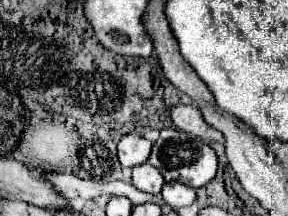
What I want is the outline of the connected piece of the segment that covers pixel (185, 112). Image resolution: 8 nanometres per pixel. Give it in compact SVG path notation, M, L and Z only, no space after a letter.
M175 106L175 108L171 108L171 120L173 120L175 128L189 132L189 134L201 138L201 140L209 140L209 142L223 140L223 134L219 130L215 130L213 126L209 126L195 106Z

